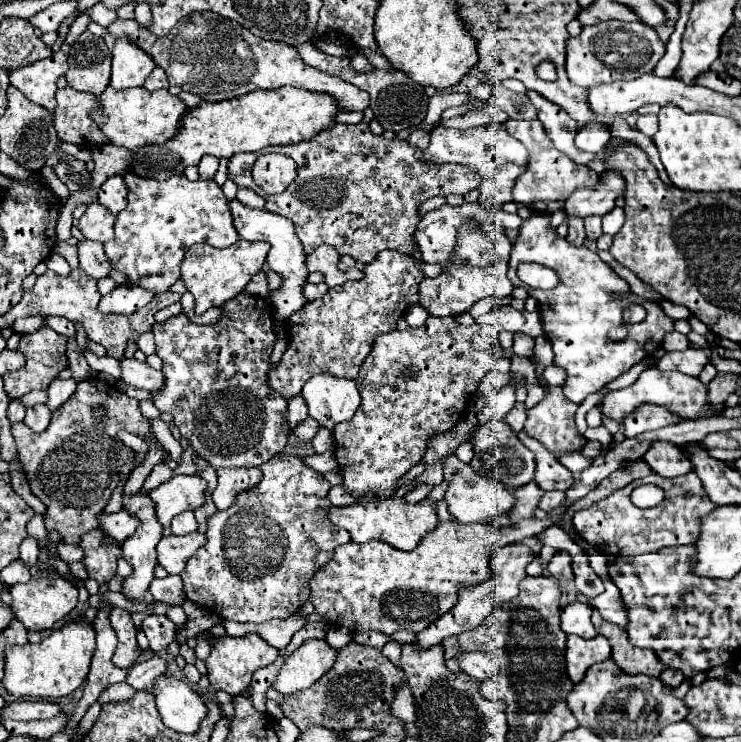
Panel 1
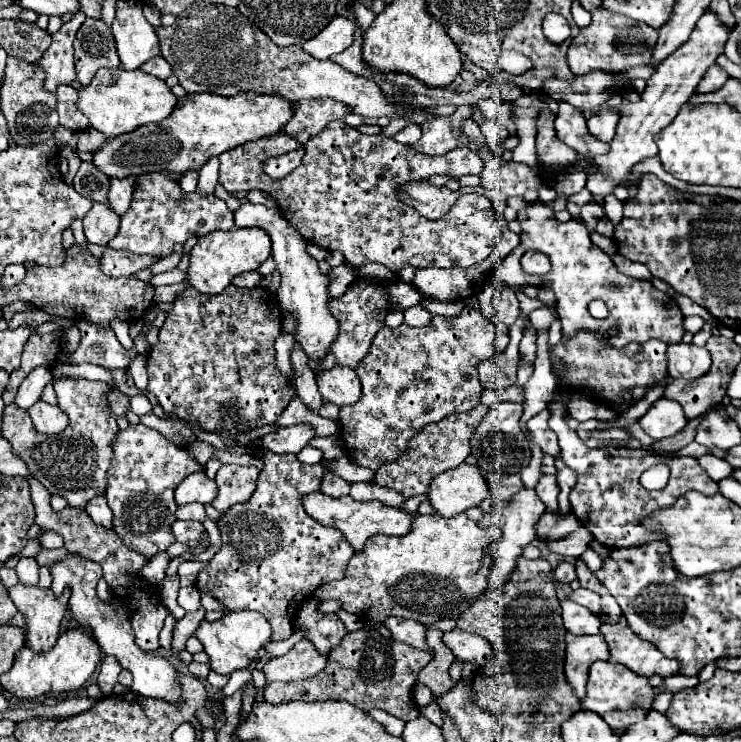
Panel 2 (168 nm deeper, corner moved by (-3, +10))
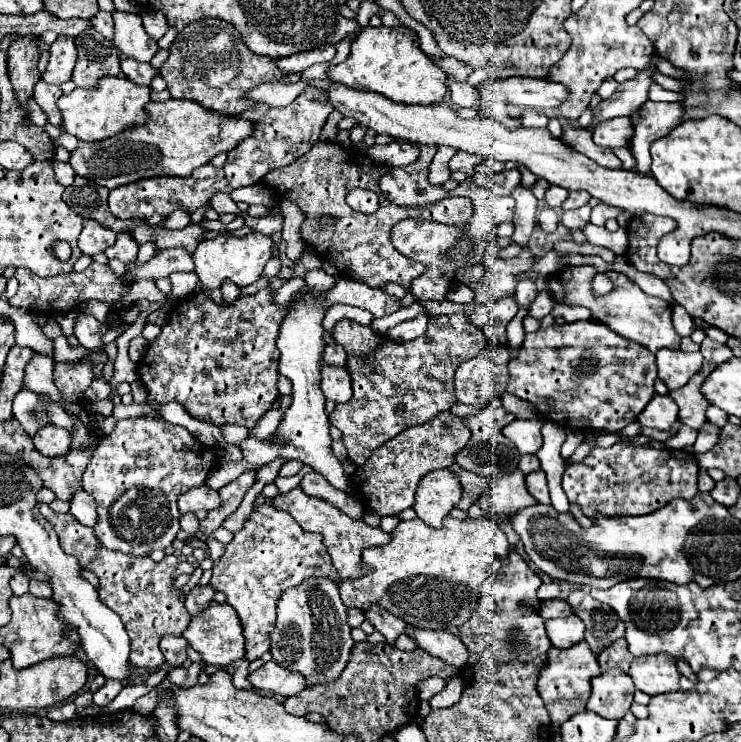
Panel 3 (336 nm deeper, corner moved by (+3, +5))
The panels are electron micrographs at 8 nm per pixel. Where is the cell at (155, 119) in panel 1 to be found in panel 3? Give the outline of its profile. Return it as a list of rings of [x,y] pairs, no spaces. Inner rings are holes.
[[[101,77],[93,89],[75,87],[73,93],[63,95],[57,107],[63,115],[63,131],[79,137],[81,141],[103,141],[125,129],[145,125],[145,105],[151,101],[151,87],[127,81],[127,77]]]

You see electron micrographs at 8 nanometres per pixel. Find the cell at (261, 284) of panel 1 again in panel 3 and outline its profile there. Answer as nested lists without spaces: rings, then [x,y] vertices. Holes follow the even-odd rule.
[[[225,281],[221,285],[221,293],[223,293],[223,301],[227,303],[233,303],[239,295],[241,295],[241,289],[237,285],[233,285],[233,281]]]

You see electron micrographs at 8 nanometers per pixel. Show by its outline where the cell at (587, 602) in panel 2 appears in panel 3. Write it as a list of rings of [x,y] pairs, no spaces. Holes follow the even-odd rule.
[[[553,599],[553,601],[543,601],[541,603],[541,617],[545,617],[545,619],[551,619],[551,617],[569,617],[573,613],[575,611],[571,609],[571,605],[567,601]]]

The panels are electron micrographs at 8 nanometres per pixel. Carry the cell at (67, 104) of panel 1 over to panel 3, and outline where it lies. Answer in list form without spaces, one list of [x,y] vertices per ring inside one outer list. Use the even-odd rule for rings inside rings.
[[[39,81],[35,85],[35,91],[33,91],[33,97],[35,101],[39,103],[39,107],[43,109],[43,113],[47,115],[49,123],[55,125],[55,127],[61,127],[61,111],[57,109],[57,99],[63,95],[61,87],[57,85],[49,85],[45,81]]]

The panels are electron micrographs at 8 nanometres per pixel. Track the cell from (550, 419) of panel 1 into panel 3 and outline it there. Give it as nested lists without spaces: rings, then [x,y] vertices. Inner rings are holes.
[[[515,419],[513,423],[509,423],[503,433],[509,441],[515,443],[515,447],[521,453],[533,455],[541,449],[543,439],[541,439],[541,427],[543,427],[543,419]]]

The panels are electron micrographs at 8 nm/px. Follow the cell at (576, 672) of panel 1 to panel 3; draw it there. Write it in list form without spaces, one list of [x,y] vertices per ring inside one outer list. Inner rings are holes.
[[[581,641],[581,643],[577,643],[569,649],[559,649],[559,647],[549,649],[547,665],[541,671],[541,677],[537,681],[537,691],[543,697],[545,707],[549,711],[549,717],[555,725],[563,725],[575,713],[585,711],[587,699],[589,699],[589,693],[591,693],[591,679],[597,673],[601,673],[599,663],[595,659],[595,655],[591,653],[587,641]]]

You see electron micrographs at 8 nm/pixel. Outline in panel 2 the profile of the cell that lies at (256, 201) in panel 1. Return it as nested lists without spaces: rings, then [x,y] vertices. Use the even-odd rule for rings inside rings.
[[[253,190],[253,192],[249,192],[247,194],[247,200],[249,202],[253,202],[253,204],[263,204],[263,206],[267,206],[267,208],[273,208],[273,206],[277,206],[277,202],[269,196],[269,194],[265,194],[265,192],[259,192],[259,190]]]

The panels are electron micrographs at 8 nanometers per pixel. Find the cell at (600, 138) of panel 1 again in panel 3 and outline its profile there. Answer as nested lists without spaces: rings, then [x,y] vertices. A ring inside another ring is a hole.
[[[615,117],[615,119],[609,119],[609,121],[597,123],[591,129],[591,133],[593,133],[593,141],[599,147],[617,149],[617,147],[627,147],[627,143],[633,135],[633,127],[631,127],[629,117]]]

